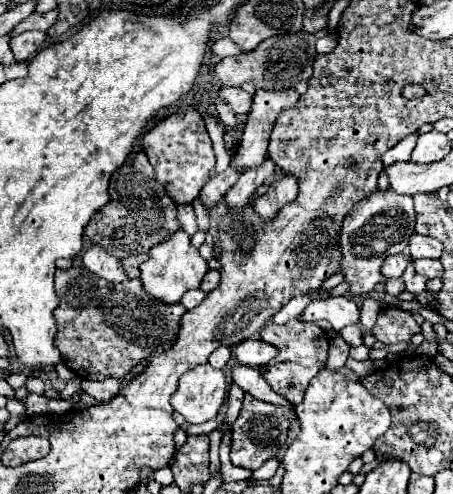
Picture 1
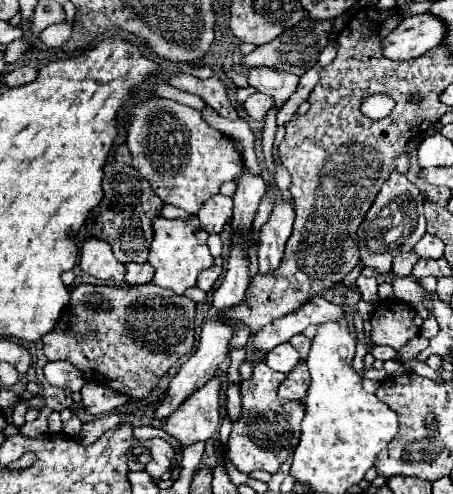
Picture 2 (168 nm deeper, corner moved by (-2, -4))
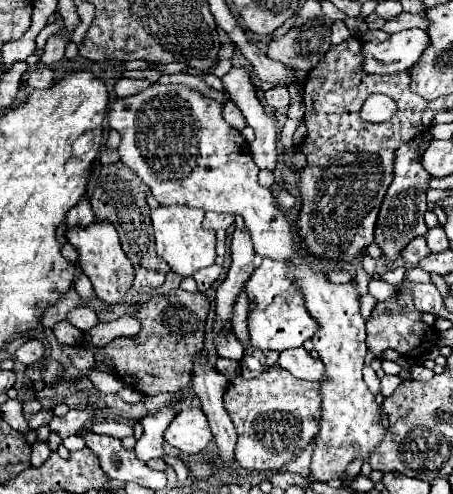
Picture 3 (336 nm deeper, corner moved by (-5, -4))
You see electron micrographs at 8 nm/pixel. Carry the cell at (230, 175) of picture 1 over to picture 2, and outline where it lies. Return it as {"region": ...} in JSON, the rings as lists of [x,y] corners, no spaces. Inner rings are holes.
{"region":[[[216,194],[200,208],[198,218],[208,234],[220,234],[224,224],[232,218],[232,198]]]}

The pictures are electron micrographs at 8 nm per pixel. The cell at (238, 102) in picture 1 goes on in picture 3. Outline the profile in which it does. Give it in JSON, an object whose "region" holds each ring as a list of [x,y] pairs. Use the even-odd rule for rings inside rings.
{"region":[[[277,86],[277,88],[267,90],[267,92],[263,94],[263,100],[265,100],[265,104],[271,106],[273,110],[279,110],[279,108],[289,106],[289,92],[287,92],[287,88]]]}

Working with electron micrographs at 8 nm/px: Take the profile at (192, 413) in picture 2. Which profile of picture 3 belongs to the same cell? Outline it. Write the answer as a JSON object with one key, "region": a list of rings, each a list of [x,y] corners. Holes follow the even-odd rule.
{"region":[[[185,406],[165,430],[165,442],[185,454],[199,454],[211,442],[205,412],[199,406]]]}

